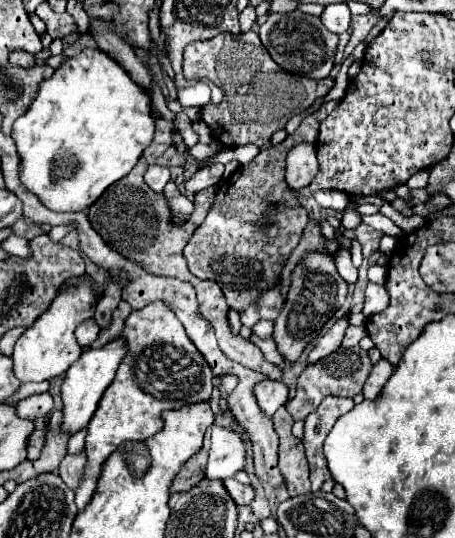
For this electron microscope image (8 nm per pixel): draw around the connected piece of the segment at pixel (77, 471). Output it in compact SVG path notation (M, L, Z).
M81 450L81 452L77 452L77 454L67 454L67 456L63 458L63 462L59 464L59 476L63 478L63 482L65 482L71 490L77 490L79 482L83 480L85 464L87 464L87 454L85 454L85 450Z

